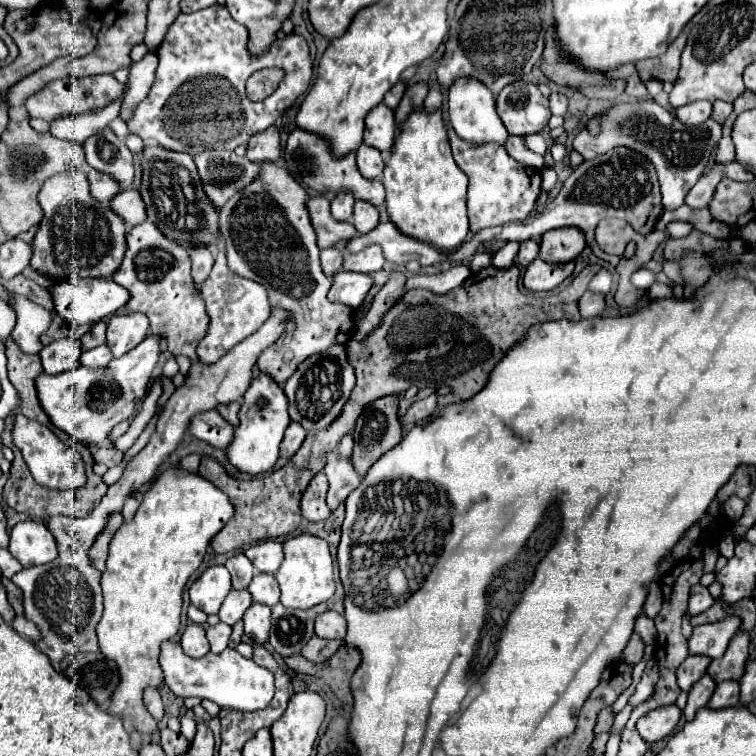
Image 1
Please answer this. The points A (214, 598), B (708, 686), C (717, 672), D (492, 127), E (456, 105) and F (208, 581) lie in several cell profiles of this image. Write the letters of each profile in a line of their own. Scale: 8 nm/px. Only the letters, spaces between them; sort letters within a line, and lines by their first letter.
A F
B
C
D E

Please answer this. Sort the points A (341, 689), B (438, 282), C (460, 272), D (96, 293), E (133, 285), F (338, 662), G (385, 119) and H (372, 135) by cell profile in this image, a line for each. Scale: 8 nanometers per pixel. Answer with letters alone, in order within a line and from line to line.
A F
B C
D
E
G H

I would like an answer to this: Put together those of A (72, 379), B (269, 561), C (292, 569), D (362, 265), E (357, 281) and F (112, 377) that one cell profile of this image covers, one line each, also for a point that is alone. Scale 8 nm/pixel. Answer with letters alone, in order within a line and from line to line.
A F
B
C
D
E

